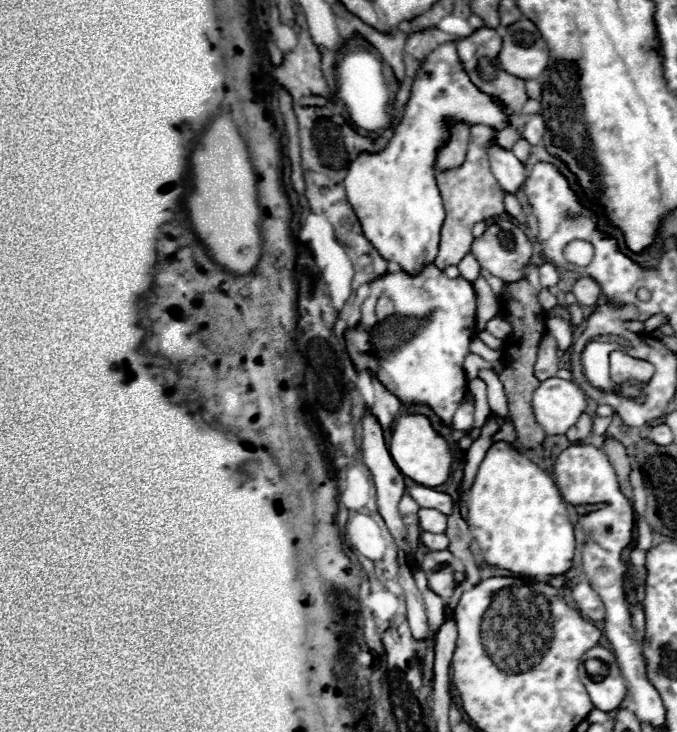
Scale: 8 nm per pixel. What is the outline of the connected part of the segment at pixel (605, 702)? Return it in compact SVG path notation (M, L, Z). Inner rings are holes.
M594 646L582 656L578 676L580 676L582 684L586 686L590 698L598 710L604 710L604 712L616 710L626 696L626 684L624 684L624 678L620 674L620 668L616 664L616 658L604 646ZM588 660L600 660L602 662L602 674L600 676L588 674L588 670L586 670Z

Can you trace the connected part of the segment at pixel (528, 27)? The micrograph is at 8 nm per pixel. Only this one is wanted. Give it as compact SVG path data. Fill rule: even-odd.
M522 18L506 30L498 60L508 74L524 80L538 78L544 72L548 66L548 50L528 18Z

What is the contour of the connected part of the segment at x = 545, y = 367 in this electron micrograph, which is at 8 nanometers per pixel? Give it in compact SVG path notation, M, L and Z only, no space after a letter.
M546 334L544 340L540 342L540 354L538 354L538 362L536 362L536 368L534 368L538 380L546 380L546 378L556 376L558 362L560 362L560 358L556 356L556 352L558 352L556 338Z

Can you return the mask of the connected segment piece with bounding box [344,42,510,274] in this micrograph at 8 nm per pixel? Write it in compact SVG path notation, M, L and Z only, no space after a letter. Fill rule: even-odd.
M446 42L438 46L424 58L422 66L416 72L416 78L410 90L410 100L404 108L404 116L396 126L386 148L380 152L362 152L350 163L344 178L348 202L352 204L366 238L372 242L372 246L380 252L382 258L398 262L402 270L412 274L420 272L420 268L434 262L434 258L438 256L440 232L444 224L444 208L442 208L442 198L436 186L434 168L436 168L438 150L450 140L450 122L460 122L468 126L484 124L494 130L504 130L510 126L510 112L506 110L504 102L494 100L490 94L478 90L472 84L470 76L464 72L460 64L454 42Z

